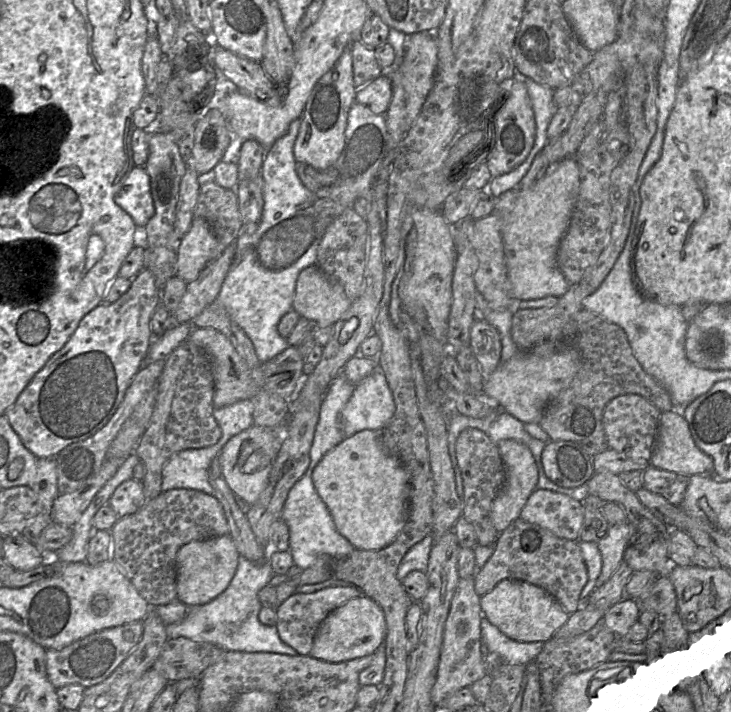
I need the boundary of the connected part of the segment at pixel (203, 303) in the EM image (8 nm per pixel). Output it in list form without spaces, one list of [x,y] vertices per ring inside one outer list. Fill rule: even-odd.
[[[235,242],[230,243],[216,259],[211,260],[198,277],[187,283],[176,310],[170,313],[171,327],[192,321],[216,300],[235,255]]]

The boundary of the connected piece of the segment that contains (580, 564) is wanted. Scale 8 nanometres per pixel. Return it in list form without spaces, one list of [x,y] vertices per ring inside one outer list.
[[[521,518],[500,533],[495,550],[474,576],[475,591],[482,597],[505,579],[520,580],[545,590],[569,614],[581,609],[581,595],[588,583],[588,570],[578,541],[560,538],[550,530]]]

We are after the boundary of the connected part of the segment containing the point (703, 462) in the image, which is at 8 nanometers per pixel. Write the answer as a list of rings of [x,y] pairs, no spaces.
[[[675,411],[661,413],[650,464],[685,476],[707,475],[714,470],[712,458],[696,446],[687,421]]]

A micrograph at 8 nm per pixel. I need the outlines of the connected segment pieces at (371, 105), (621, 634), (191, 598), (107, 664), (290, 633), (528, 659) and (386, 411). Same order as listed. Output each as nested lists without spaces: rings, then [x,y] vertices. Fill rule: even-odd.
[[[387,75],[379,77],[357,89],[355,101],[376,115],[385,115],[391,101],[392,86]]]
[[[623,599],[607,610],[604,616],[604,626],[615,636],[617,641],[622,640],[636,624],[641,615],[641,605]]]
[[[230,535],[192,541],[182,546],[176,555],[177,601],[187,606],[197,606],[216,598],[232,580],[239,556]]]
[[[135,621],[95,632],[59,650],[48,649],[47,677],[56,689],[69,684],[79,684],[85,688],[99,684],[129,656],[139,643],[142,634],[143,621]]]
[[[332,586],[310,593],[294,593],[276,608],[275,625],[279,637],[284,643],[294,648],[299,655],[309,655],[317,629],[326,616],[361,594],[362,592],[354,586]]]
[[[483,615],[481,631],[487,649],[494,658],[511,665],[527,666],[535,661],[537,656],[542,652],[545,644],[541,642],[522,643],[514,641],[491,624]]]
[[[378,364],[377,369],[354,385],[353,393],[341,413],[344,437],[363,430],[381,431],[395,413],[395,403],[387,379]]]

